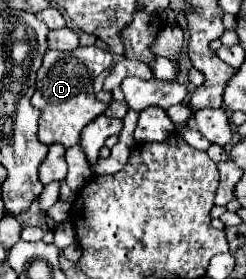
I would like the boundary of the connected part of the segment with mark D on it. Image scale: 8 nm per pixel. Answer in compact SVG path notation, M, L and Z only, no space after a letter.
M79 46L69 52L59 50L47 50L43 56L41 70L37 70L37 84L35 94L31 98L31 104L41 112L39 116L39 140L43 144L63 144L65 148L79 144L81 130L99 114L107 110L105 102L99 102L95 98L93 80L113 64L113 54L107 50L101 50L97 46Z

